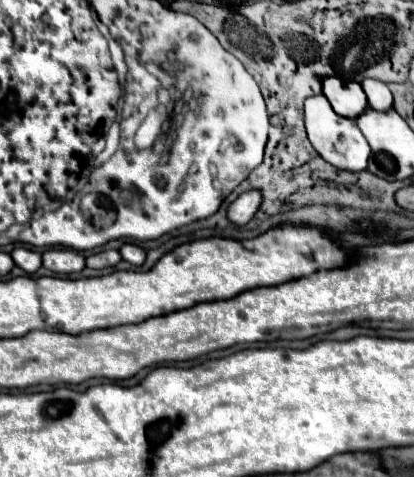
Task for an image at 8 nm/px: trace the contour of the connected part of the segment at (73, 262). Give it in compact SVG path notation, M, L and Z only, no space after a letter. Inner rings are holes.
M50 249L42 255L44 267L54 273L76 273L82 271L86 261L78 251L72 249Z

